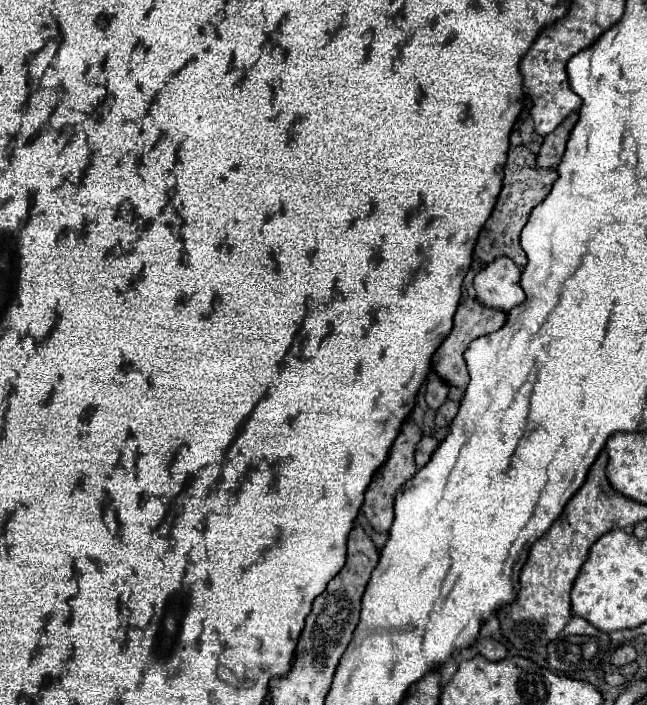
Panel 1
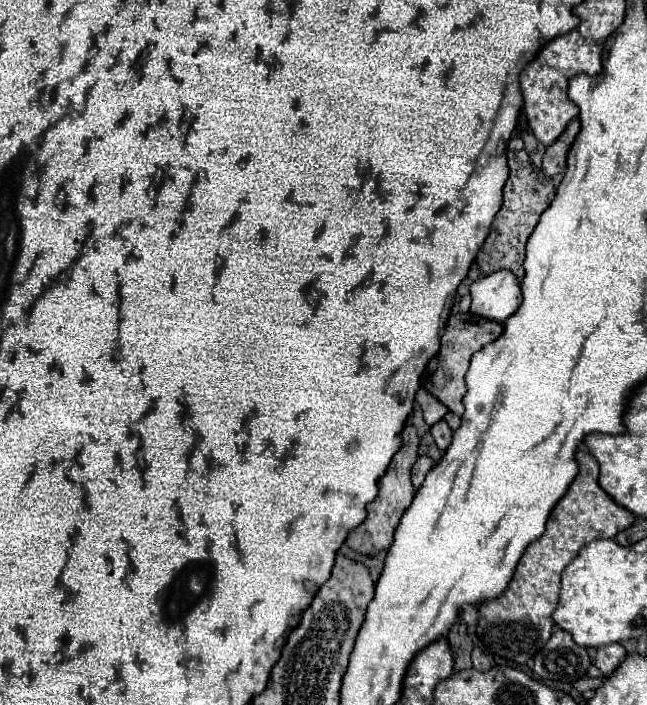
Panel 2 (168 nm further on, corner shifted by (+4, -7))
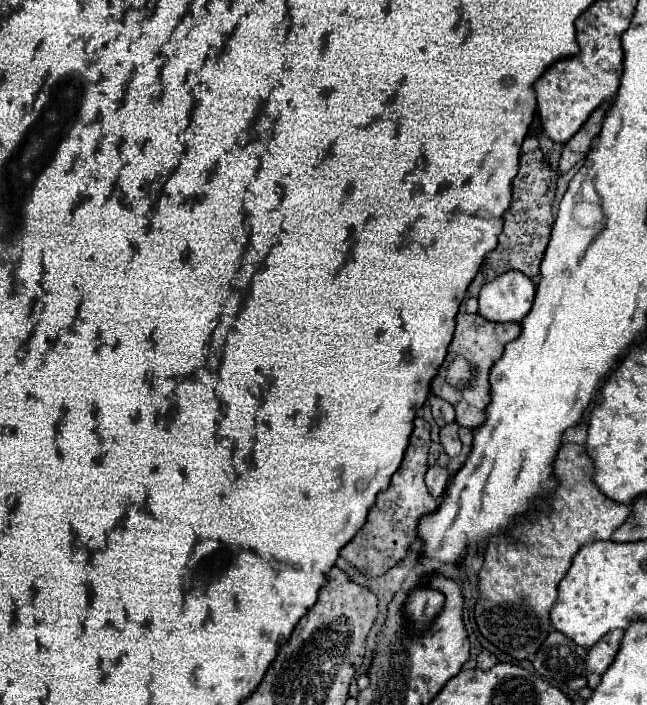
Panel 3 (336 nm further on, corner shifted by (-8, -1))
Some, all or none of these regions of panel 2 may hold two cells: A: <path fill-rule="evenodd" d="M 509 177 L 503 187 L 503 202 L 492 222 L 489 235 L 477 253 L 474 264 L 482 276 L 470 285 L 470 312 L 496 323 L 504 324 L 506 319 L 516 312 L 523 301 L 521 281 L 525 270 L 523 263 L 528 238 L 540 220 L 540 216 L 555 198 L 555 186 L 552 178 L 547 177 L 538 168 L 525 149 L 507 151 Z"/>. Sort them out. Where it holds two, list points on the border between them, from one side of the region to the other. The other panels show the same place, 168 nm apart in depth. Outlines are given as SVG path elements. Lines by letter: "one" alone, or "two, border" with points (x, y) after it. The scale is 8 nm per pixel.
A: two, border (482, 275), (487, 275), (495, 270), (506, 269), (520, 282)

